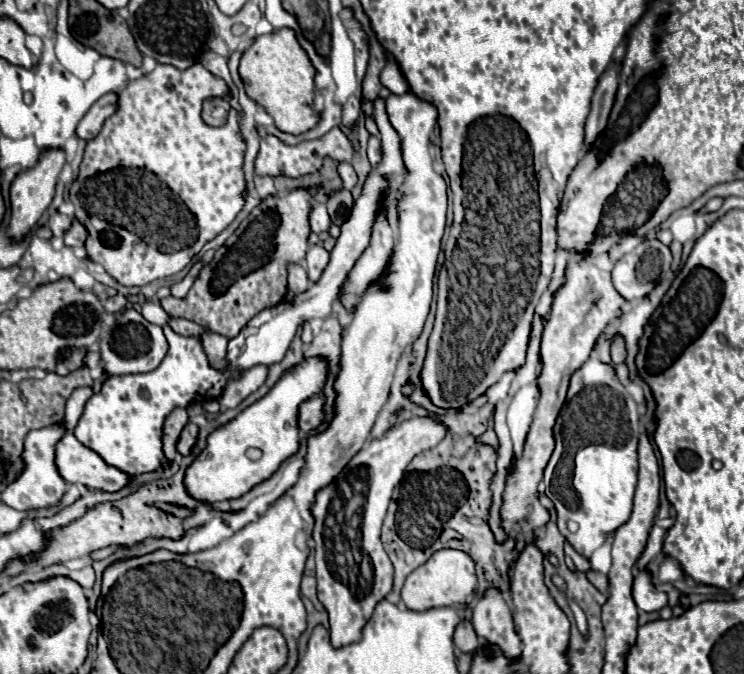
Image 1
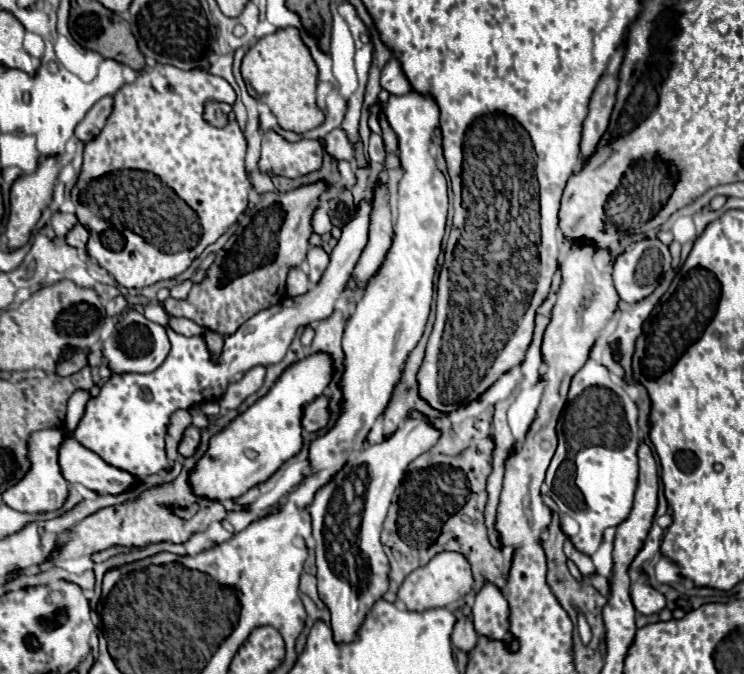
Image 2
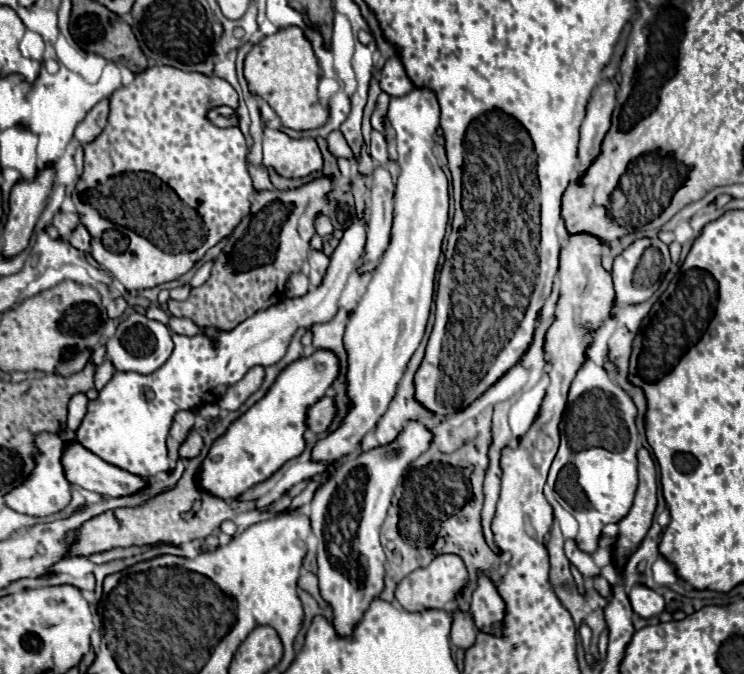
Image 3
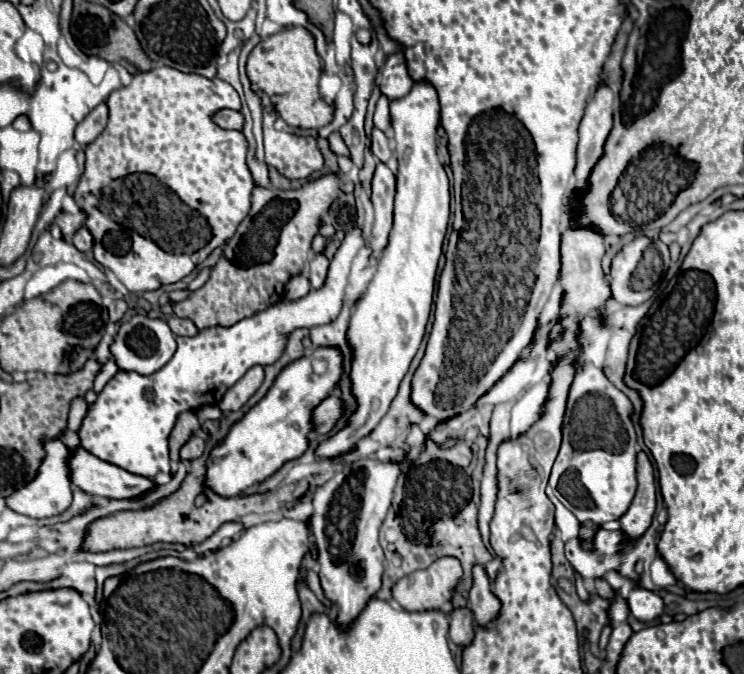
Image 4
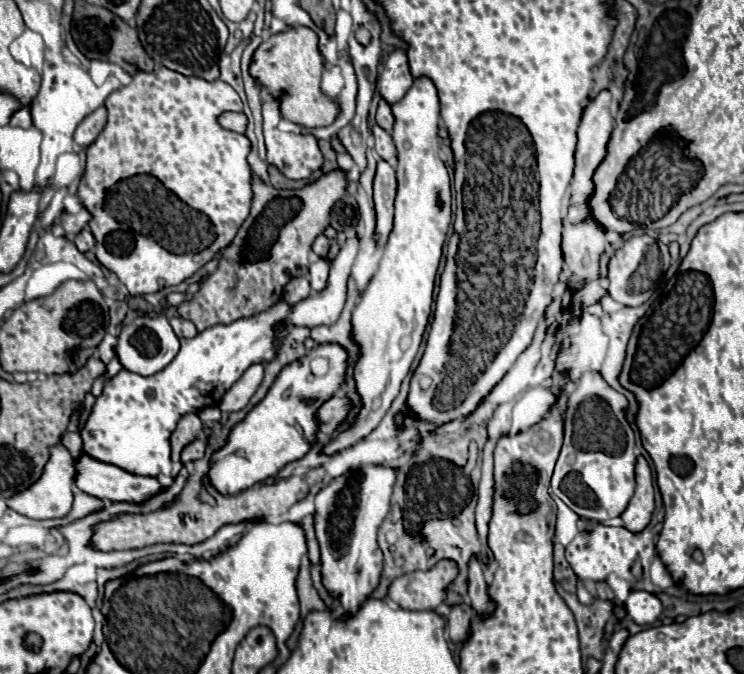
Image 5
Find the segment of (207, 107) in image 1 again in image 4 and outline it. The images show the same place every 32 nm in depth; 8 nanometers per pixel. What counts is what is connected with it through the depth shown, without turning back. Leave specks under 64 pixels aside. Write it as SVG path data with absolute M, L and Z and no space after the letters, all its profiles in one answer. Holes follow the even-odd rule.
M220 110L218 114L214 114L214 122L220 128L228 128L228 130L242 130L244 126L244 116L240 112L234 110Z

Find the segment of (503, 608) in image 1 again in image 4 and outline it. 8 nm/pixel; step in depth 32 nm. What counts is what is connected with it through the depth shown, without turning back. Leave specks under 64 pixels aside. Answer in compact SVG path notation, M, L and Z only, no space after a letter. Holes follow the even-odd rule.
M478 564L476 568L472 568L472 588L468 600L470 600L470 610L474 612L478 624L486 624L488 620L494 620L498 616L500 602L490 590L490 582L486 578L484 568L480 568Z

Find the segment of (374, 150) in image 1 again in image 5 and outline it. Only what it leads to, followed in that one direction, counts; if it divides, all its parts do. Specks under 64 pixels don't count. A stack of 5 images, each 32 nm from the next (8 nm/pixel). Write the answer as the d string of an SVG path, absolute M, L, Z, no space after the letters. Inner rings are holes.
M378 124L372 126L372 132L374 132L374 136L376 136L376 150L378 150L378 154L380 154L384 160L390 160L390 156L396 152L394 142L392 142L392 136L390 136L384 128L380 128Z

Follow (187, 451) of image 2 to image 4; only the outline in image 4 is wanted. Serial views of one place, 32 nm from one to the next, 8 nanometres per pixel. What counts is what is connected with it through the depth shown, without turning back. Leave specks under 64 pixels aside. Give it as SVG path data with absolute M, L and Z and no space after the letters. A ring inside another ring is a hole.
M192 436L180 450L180 458L182 460L194 460L200 458L204 452L204 440L200 436Z

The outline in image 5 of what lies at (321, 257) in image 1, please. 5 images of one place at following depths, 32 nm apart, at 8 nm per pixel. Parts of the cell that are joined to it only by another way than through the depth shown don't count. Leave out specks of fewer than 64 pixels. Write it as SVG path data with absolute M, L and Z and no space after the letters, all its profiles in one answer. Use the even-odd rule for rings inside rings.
M318 260L318 262L310 264L310 286L312 286L312 290L322 292L326 288L328 270L330 270L330 264L326 260Z

